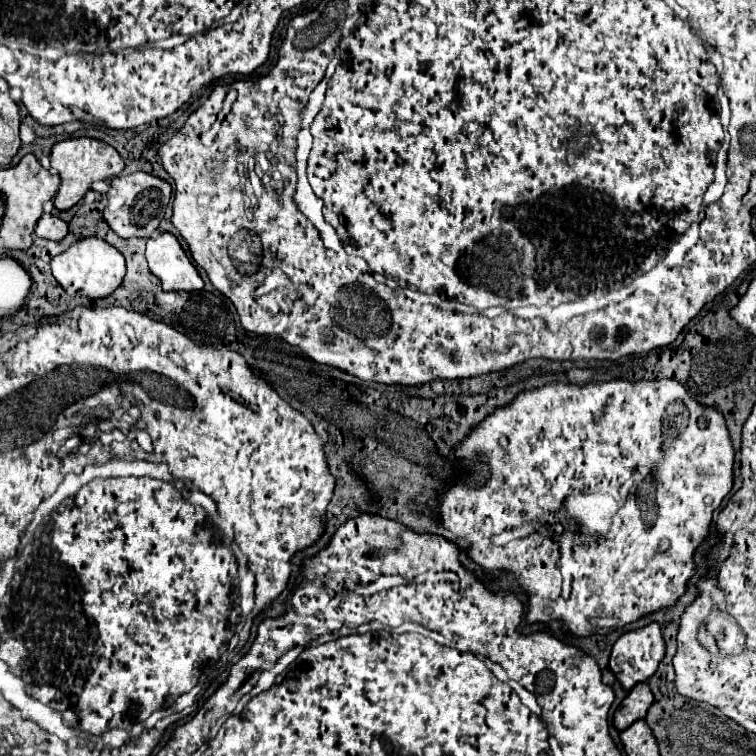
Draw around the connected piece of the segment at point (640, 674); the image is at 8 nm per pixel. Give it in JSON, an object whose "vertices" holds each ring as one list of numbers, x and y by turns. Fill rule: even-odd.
{"vertices":[[652,622,640,630,624,632,612,648,608,666,620,686,630,692,636,684,646,682,656,672,664,652,660,626]]}

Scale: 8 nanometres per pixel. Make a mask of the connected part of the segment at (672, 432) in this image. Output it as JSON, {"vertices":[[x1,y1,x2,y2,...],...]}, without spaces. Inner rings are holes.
{"vertices":[[610,380,610,382,586,382,584,386,578,386,578,384,568,384,568,382,550,382,550,384,544,384,540,388,530,388,530,390,522,390,510,404,506,406,498,406,492,414,488,414,476,428,472,428,472,434,468,434,462,441,455,445,455,455,458,456,460,462,464,462,464,466,460,468,460,474,458,478,462,480,456,480,448,490,440,492,438,494,438,510,434,506,430,506,430,510,436,512,436,518,438,518,438,524,442,524,446,530,450,530,456,538,460,540,466,540,466,542,472,542,472,546,468,548,468,556,482,568,483,577,488,582,495,582,502,578,502,572,510,574,516,582,521,592,526,594,528,598,528,612,524,616,524,622,526,624,536,624,536,622,550,622,553,620,561,620,562,626,566,625,568,634,572,636,590,636,592,630,596,630,592,626,592,620,594,618,616,618,617,623,613,627,614,630,624,628,636,620,640,620,642,616,646,614,652,614,652,612,658,612,662,608,670,608,678,602,678,598,684,594,686,586,688,586,688,580,694,576,696,572,696,562,694,562,694,552,696,548,708,538,710,534,710,524,712,524,712,512,720,506,720,502,724,500,724,496,732,490,734,486,734,474,732,474,732,466,734,466,734,448,732,448,732,442,730,442,730,434,728,434,728,428,726,428,726,422,724,422,724,414,714,408,714,406,704,406,700,402,696,402,680,382,676,380,638,380,638,382,628,382,628,380],[646,478,652,478,654,486,646,486],[572,492,608,492,616,498,620,510,616,512,614,520,612,520,612,528,608,530,608,534,604,536,590,536,590,534,574,534,574,542,572,542,572,548,574,548,574,560,578,562,578,572,582,574,576,574,574,580,572,580,572,592,570,592,570,598,564,602,564,598,560,596,560,586,562,586,562,576,560,576,560,554,556,550,556,546,552,544,549,536,544,536,539,533,530,534,522,540,512,540,510,544,506,546,495,546,491,538,496,534,502,534,504,530,514,530,516,526,520,524,526,524,526,522,542,522,544,526,548,526,552,532,566,532,568,528,554,518,554,514,562,508,562,504,566,502,566,498,572,494]]}

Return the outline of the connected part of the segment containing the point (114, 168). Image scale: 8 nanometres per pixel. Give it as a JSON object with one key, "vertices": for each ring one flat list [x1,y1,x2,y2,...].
{"vertices":[[72,138,72,140,58,142,52,148,50,162,52,162,52,168,58,172,58,176,62,180,60,190,54,198,56,210,70,210,90,190,92,182,118,176,124,170,124,160,120,158,120,154,110,144,94,140,94,138]]}

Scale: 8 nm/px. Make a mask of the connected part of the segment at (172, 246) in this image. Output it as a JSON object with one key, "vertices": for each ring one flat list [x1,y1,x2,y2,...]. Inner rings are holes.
{"vertices":[[168,232,148,240,146,260,150,272,162,282,166,292,196,292,204,286,196,266,190,262,176,236]]}

